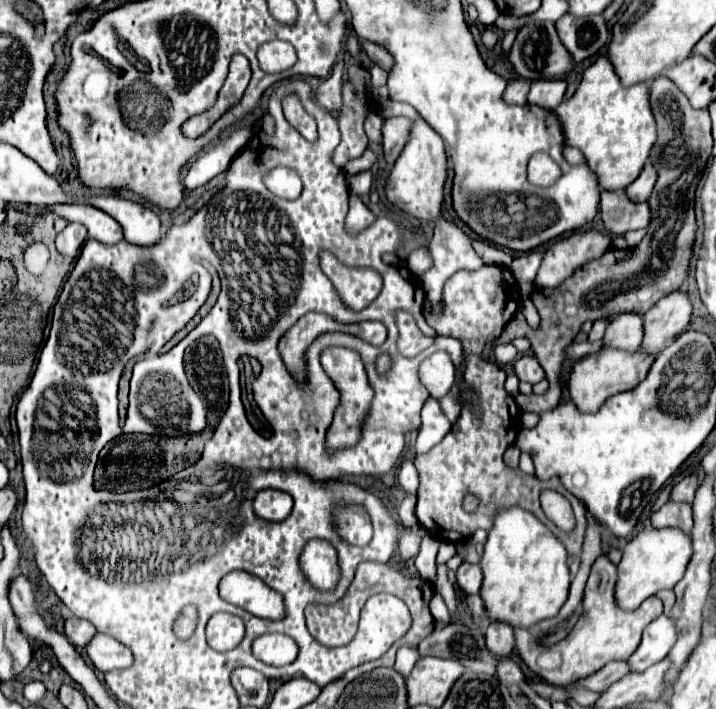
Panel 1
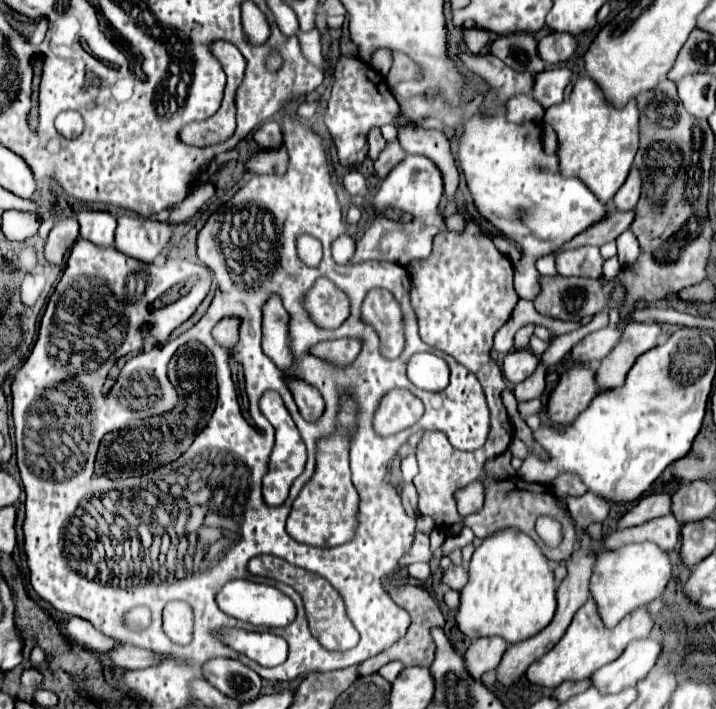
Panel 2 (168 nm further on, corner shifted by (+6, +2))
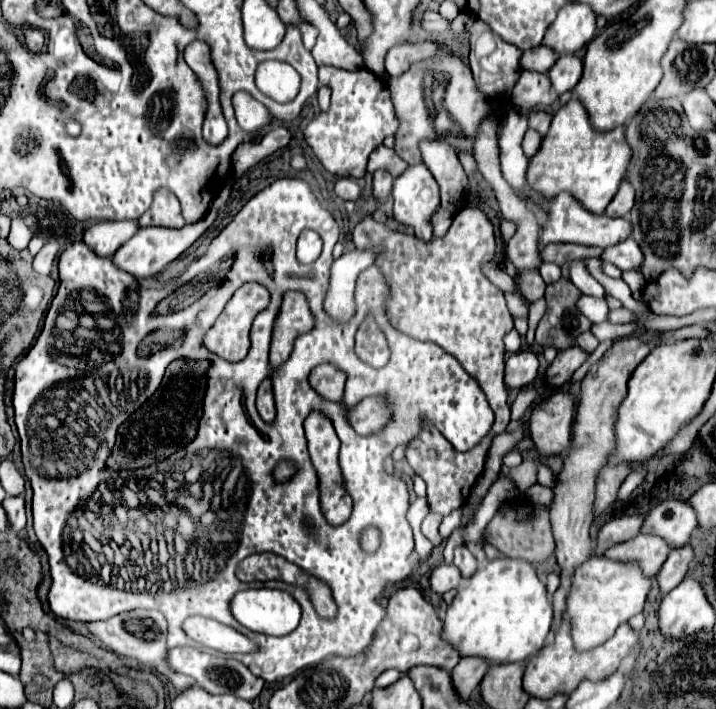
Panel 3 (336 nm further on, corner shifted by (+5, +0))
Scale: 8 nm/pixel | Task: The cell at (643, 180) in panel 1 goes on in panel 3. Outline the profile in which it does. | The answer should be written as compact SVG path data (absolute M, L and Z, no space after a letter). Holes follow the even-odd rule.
M624 180L612 198L612 202L606 208L608 216L626 216L634 206L634 188Z

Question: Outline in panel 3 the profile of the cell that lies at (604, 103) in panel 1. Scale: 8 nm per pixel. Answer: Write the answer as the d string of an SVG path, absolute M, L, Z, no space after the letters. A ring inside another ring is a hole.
M572 98L566 106L556 110L548 134L544 136L538 152L530 158L530 164L526 170L526 182L532 190L538 190L546 198L554 198L560 192L570 192L582 206L586 206L588 212L602 214L606 210L606 206L610 204L610 200L614 198L614 194L624 178L628 160L630 160L630 146L626 146L624 128L614 128L610 132L596 132L588 122L586 108L576 98Z

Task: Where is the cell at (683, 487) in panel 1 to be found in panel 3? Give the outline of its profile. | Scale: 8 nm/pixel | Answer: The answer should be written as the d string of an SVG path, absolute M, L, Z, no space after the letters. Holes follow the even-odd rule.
M622 516L622 518L614 518L614 520L606 522L598 532L594 556L602 556L614 544L634 538L638 534L642 522L644 522L644 516Z

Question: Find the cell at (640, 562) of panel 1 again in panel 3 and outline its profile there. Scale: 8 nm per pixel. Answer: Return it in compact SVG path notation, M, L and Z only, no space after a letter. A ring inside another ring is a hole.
M590 558L574 570L572 586L566 596L566 612L564 618L572 626L572 640L576 650L592 650L606 642L614 634L614 630L628 622L632 616L640 614L648 596L652 580L642 578L642 570L634 564L610 562L608 558Z

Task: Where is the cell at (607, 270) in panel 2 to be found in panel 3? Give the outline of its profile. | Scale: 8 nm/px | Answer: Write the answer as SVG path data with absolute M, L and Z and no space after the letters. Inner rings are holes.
M586 298L586 302L576 302L576 308L590 320L590 322L604 322L608 316L608 306L600 298Z

